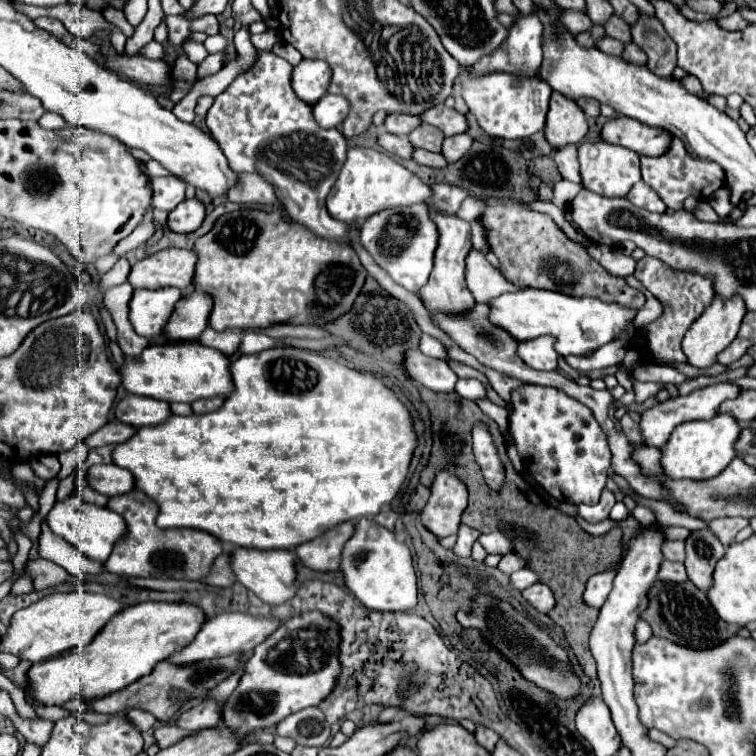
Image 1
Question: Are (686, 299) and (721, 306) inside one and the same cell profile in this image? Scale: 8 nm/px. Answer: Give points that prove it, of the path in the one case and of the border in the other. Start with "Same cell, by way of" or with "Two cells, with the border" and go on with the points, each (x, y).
Two cells, with the border (688, 364), (686, 354), (681, 346), (684, 335), (688, 332), (690, 325), (698, 319), (702, 311), (711, 303), (712, 297), (715, 294)

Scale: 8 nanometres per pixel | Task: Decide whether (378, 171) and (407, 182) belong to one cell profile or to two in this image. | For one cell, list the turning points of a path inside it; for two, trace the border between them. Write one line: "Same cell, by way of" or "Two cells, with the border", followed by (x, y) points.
Same cell, by way of (392, 171)

